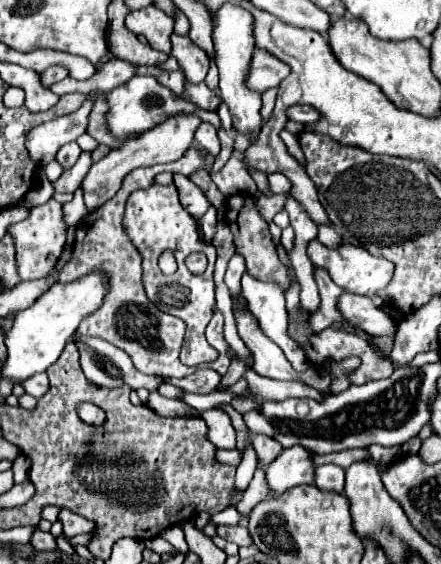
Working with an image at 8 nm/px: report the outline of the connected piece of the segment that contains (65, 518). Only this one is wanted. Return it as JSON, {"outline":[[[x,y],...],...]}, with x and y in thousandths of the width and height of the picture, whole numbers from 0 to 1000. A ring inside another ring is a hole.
{"outline":[[[136,902],[132,910],[132,924],[145,931],[145,949],[150,952],[168,952],[168,949],[181,949],[190,941],[204,941],[209,934],[209,924],[195,924],[190,917],[154,906],[154,902]]]}

